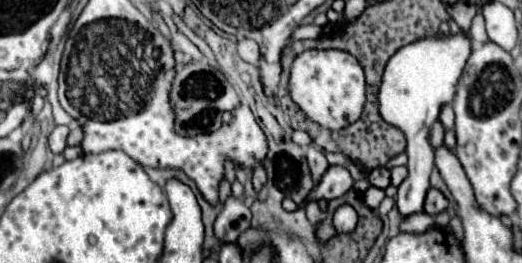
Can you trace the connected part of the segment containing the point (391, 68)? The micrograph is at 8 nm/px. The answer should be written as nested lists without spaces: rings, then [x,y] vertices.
[[[461,32],[447,38],[427,38],[403,46],[387,62],[383,72],[383,82],[379,88],[379,108],[385,122],[397,126],[407,136],[407,170],[409,176],[401,182],[397,190],[397,210],[401,218],[423,212],[425,194],[429,186],[429,174],[433,168],[433,148],[429,146],[429,130],[439,118],[441,104],[451,102],[455,94],[455,84],[463,72],[467,56],[471,54],[471,40]]]

